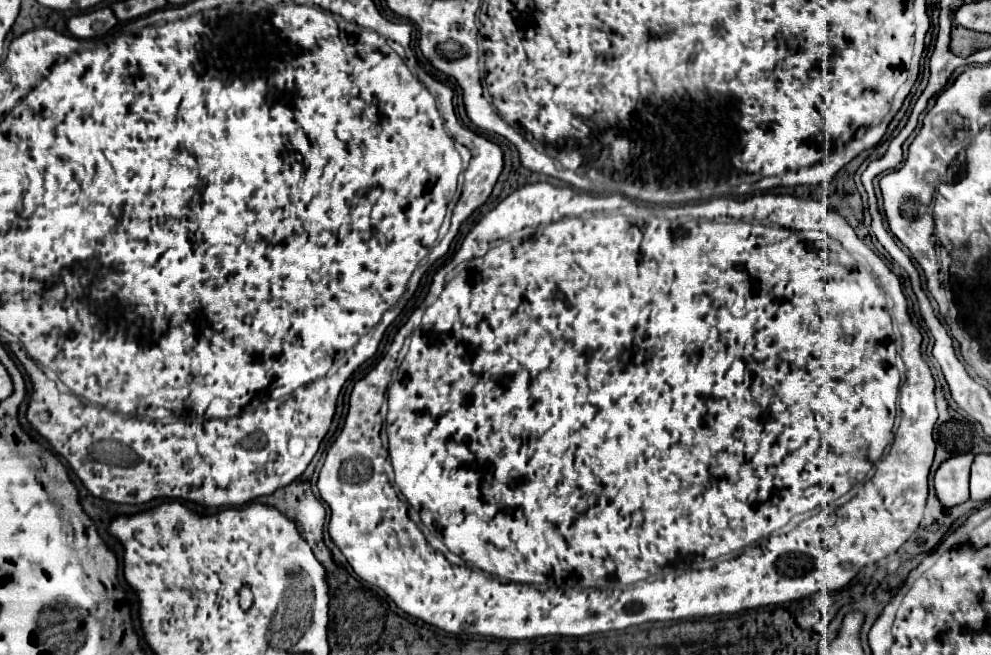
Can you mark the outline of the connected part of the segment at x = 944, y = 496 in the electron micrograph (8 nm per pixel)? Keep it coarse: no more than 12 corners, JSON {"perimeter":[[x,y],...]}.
{"perimeter":[[974,455],[944,461],[934,473],[936,497],[944,507],[968,501]]}

